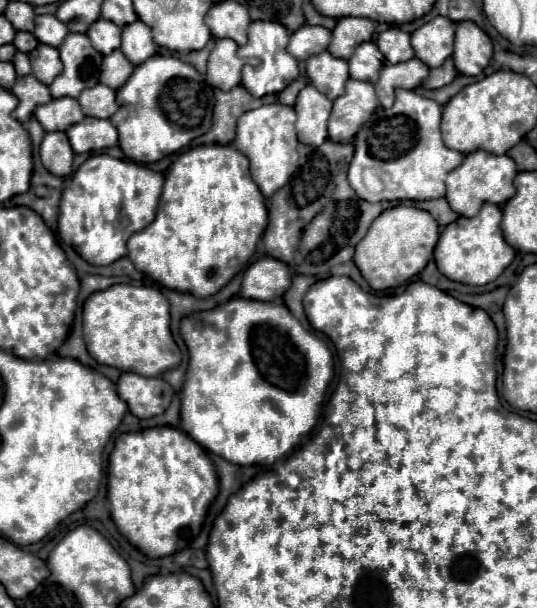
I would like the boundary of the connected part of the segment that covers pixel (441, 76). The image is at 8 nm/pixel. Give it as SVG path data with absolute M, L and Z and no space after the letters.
M447 59L441 67L437 69L431 69L429 73L429 79L423 83L425 89L439 89L439 87L445 87L449 85L457 75L457 69L453 65L453 59Z

